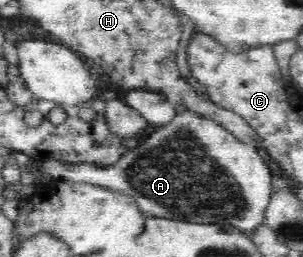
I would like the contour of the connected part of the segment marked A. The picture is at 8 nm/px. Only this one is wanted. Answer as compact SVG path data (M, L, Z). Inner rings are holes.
M180 111L175 118L152 131L145 142L124 153L114 165L99 168L94 164L65 164L55 159L34 159L34 170L52 176L53 180L82 182L102 186L111 193L121 193L132 198L137 208L151 217L183 220L197 224L232 226L251 237L255 228L265 226L265 212L275 194L271 170L257 153L255 146L242 143L232 132L216 122L207 120L194 112Z

